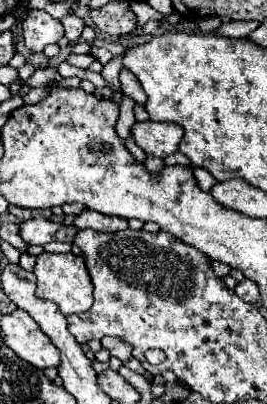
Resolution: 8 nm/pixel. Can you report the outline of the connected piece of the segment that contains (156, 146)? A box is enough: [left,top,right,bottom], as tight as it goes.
[132,120,184,158]

